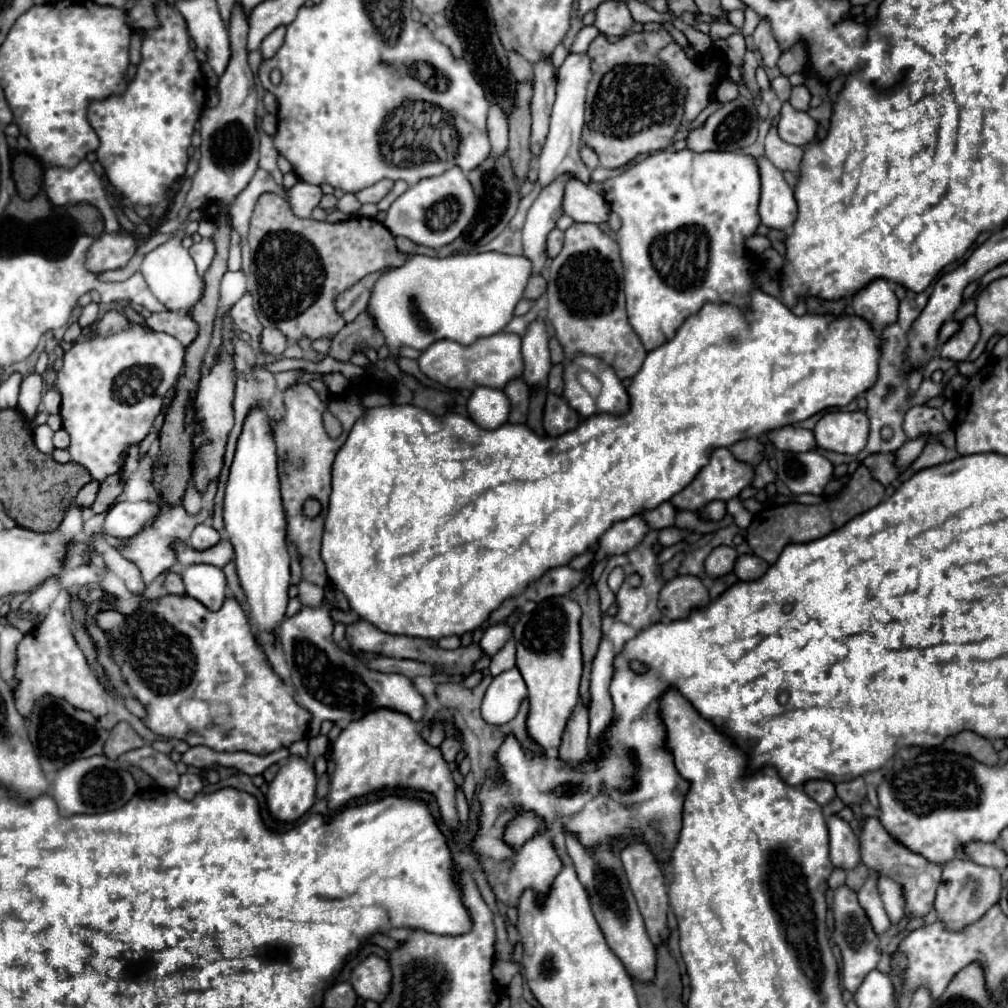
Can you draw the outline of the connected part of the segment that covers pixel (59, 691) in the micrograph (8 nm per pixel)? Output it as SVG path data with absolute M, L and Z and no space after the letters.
M51 609L49 615L45 617L45 621L39 627L35 627L31 633L27 633L23 637L23 641L19 643L17 679L19 679L19 687L15 691L15 705L23 717L31 715L31 707L33 707L35 699L39 699L43 695L55 695L59 699L67 699L73 707L89 711L95 717L107 715L103 687L101 687L99 679L95 677L95 673L91 671L91 667L87 665L83 651L75 643L73 635L67 627L65 615L57 609Z

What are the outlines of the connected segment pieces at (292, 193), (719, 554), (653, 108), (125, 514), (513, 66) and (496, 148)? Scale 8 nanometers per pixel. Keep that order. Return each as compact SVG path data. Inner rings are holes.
M299 181L287 193L289 193L289 205L297 217L311 217L313 207L317 207L323 197L319 185L311 185L305 181Z
M719 545L711 551L711 555L707 557L705 561L705 569L711 577L721 577L729 571L733 571L733 565L735 565L735 559L737 559L737 551L733 547L727 547L727 545Z
M665 31L627 33L611 43L599 33L589 45L591 81L587 85L585 105L585 135L583 143L597 155L601 167L615 169L639 155L647 155L669 147L677 127L683 121L685 91L675 83L667 65L657 59L657 51L671 43L673 37Z
M151 501L115 503L105 517L105 533L117 539L129 539L149 527L159 515L159 505Z
M507 51L507 59L509 59L509 69L517 81L531 81L531 63L525 57L521 57L519 53Z
M493 103L489 109L487 129L491 139L491 153L501 155L503 151L507 151L507 117L497 103Z

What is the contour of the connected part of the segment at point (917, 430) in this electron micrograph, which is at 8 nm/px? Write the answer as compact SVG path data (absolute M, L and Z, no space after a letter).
M913 405L903 421L903 429L907 433L909 439L923 435L923 431L931 433L931 435L939 435L949 427L949 423L945 421L943 413L935 407L929 405Z

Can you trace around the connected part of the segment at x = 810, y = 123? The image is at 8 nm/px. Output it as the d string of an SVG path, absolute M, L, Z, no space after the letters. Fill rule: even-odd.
M783 103L779 119L779 135L793 145L809 145L817 135L817 121L803 111L795 111L789 103Z

